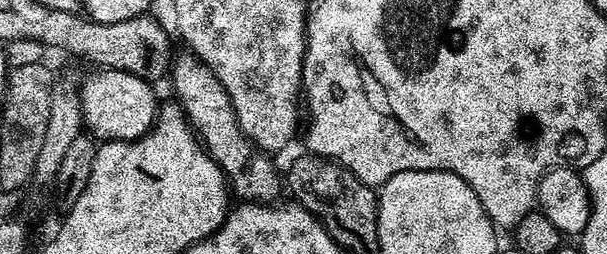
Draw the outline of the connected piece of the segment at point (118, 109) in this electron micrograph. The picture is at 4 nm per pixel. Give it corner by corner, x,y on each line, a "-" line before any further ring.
105,68
94,71
94,74
79,86
83,124
89,134
103,142
132,142
147,135
149,128
155,123
158,110
156,95
151,87
153,86
147,80
124,70

